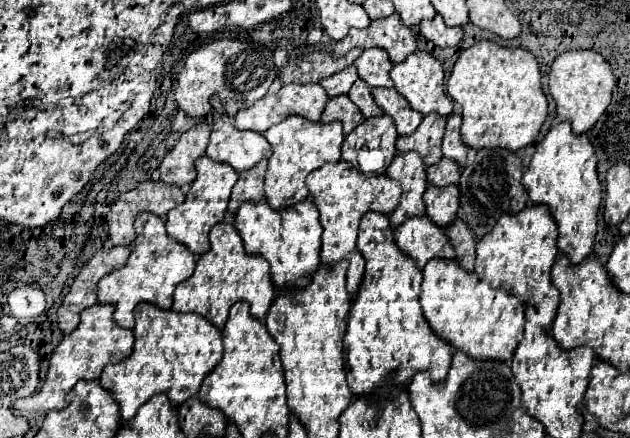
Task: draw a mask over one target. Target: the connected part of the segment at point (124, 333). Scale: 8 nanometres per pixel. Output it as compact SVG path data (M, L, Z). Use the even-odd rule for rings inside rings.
M92 305L84 309L80 325L74 333L66 335L62 343L56 347L56 351L50 357L50 369L46 373L46 379L40 387L40 391L32 393L26 399L20 399L16 403L22 411L60 411L66 407L66 395L72 391L72 387L80 379L98 379L102 369L110 363L120 363L132 353L134 345L134 333L130 329L122 329L112 321L112 305Z

